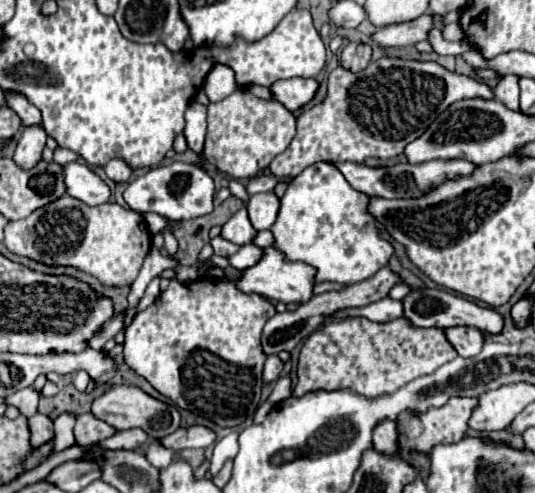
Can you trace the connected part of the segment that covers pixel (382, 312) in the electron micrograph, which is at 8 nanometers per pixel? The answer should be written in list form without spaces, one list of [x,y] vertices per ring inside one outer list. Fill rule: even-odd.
[[[387,297],[361,308],[347,308],[335,312],[333,318],[365,317],[373,322],[387,322],[403,316],[401,301]]]

